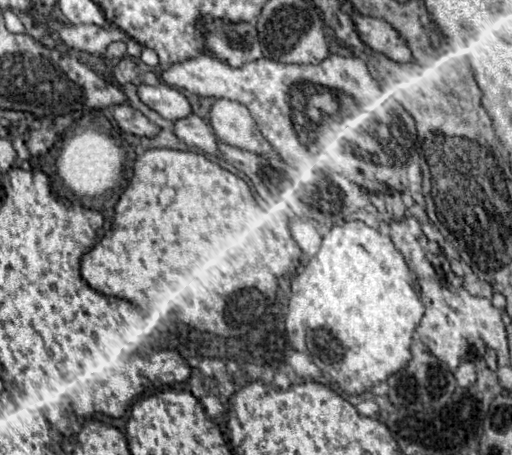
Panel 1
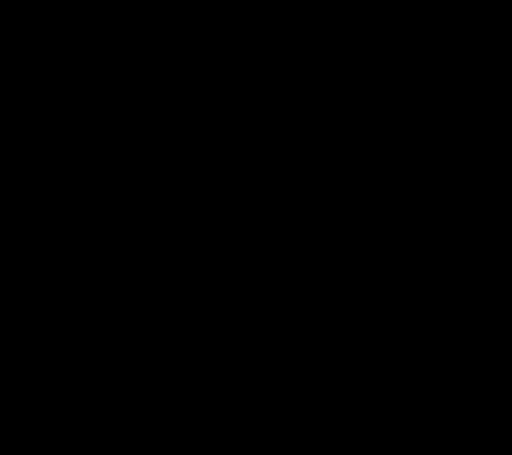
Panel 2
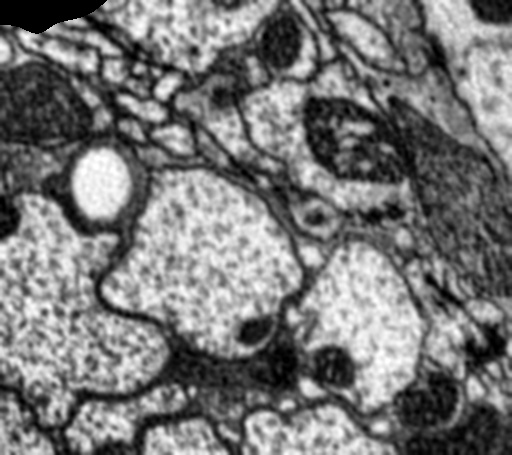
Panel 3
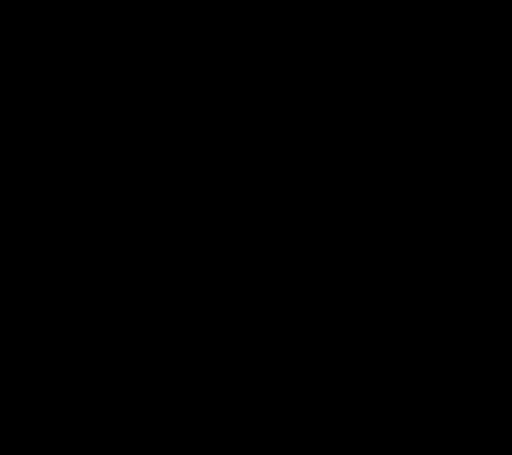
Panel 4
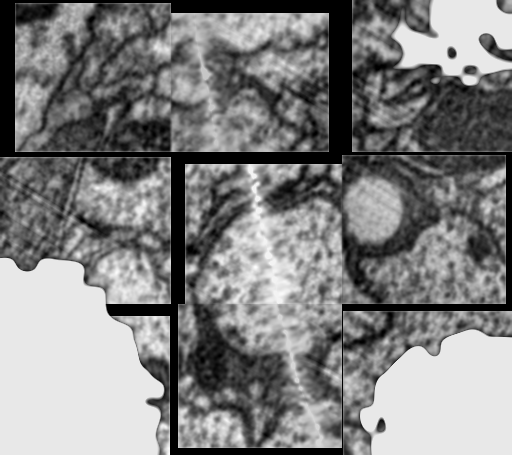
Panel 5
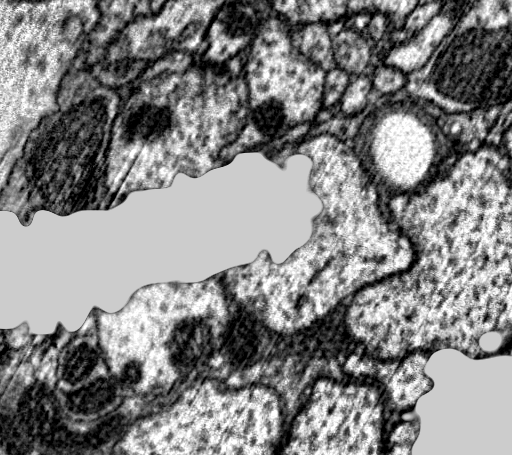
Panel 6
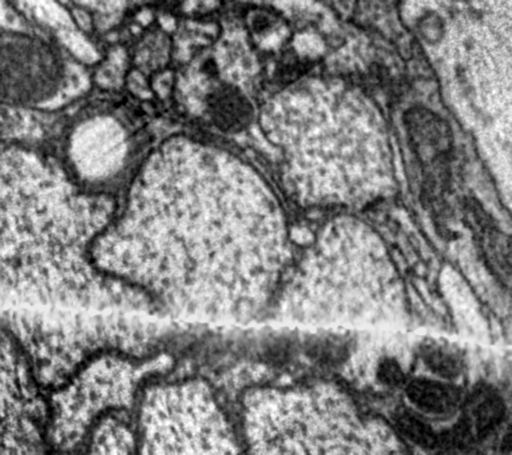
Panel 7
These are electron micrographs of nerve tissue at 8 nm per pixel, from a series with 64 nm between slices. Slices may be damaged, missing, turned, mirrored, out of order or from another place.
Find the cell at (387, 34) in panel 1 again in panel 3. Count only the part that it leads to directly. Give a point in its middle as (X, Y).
(368, 41)

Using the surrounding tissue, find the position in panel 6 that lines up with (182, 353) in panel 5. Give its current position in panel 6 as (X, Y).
(213, 334)

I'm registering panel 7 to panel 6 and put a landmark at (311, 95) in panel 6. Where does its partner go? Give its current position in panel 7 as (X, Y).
(192, 94)

